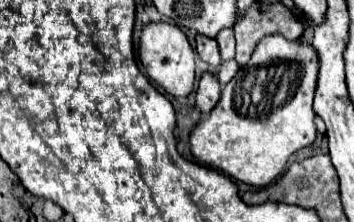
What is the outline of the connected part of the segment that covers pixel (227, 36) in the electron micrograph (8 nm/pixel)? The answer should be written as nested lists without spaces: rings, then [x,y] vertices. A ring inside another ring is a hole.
[[[233,29],[219,31],[217,43],[219,43],[219,49],[221,49],[221,59],[223,61],[231,61],[235,57],[235,35],[233,35]]]

